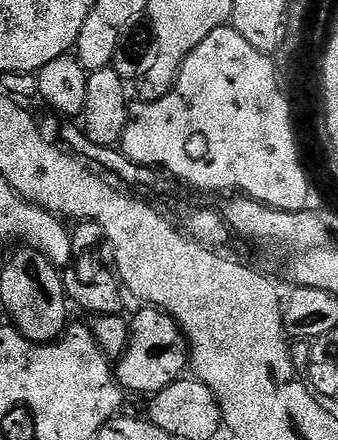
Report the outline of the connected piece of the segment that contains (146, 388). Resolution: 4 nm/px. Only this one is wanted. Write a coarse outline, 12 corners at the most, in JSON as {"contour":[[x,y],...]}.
{"contour":[[161,308],[131,316],[115,364],[126,393],[156,394],[186,375],[189,341]]}

